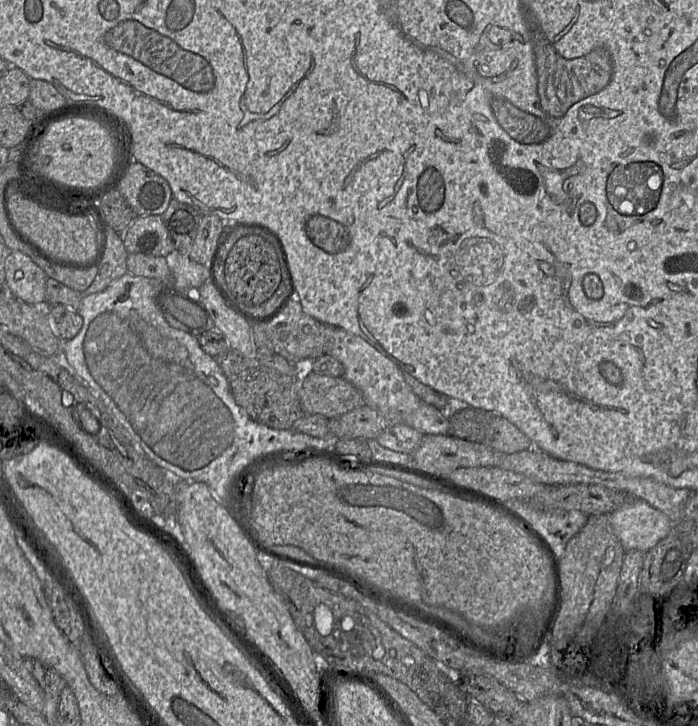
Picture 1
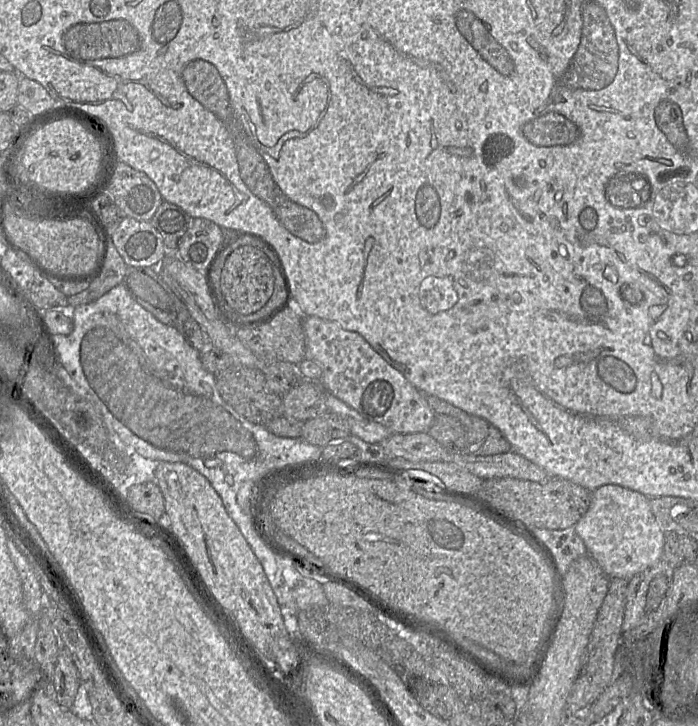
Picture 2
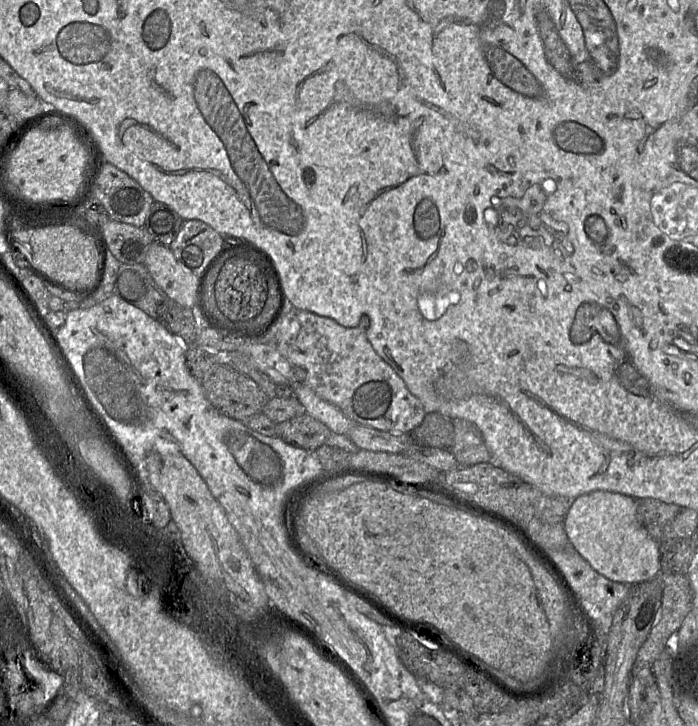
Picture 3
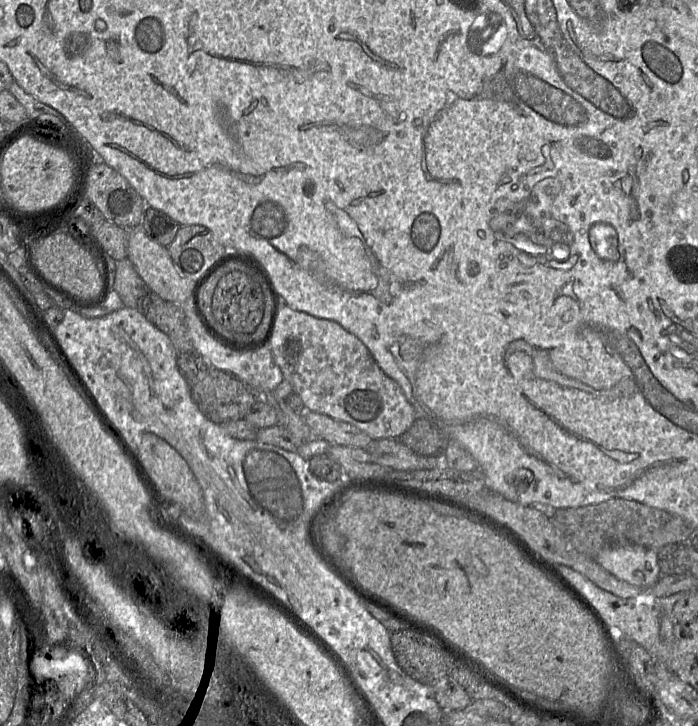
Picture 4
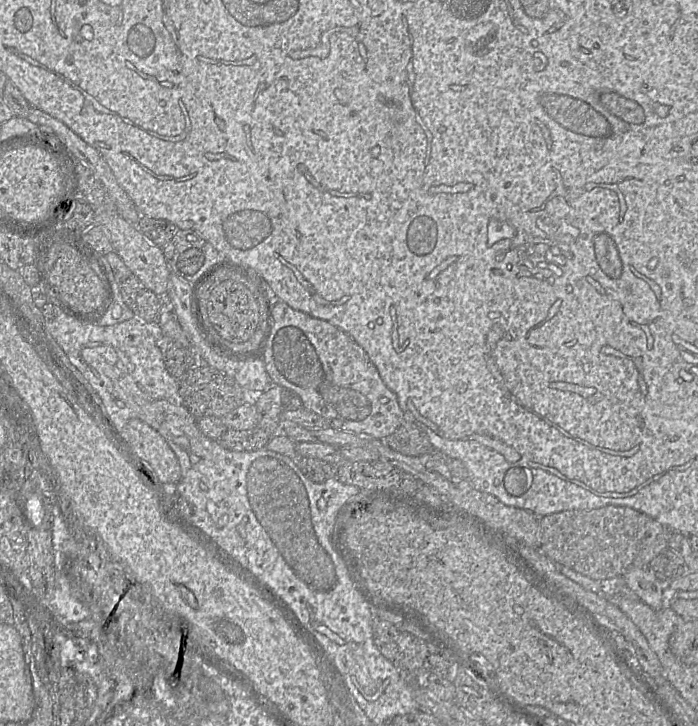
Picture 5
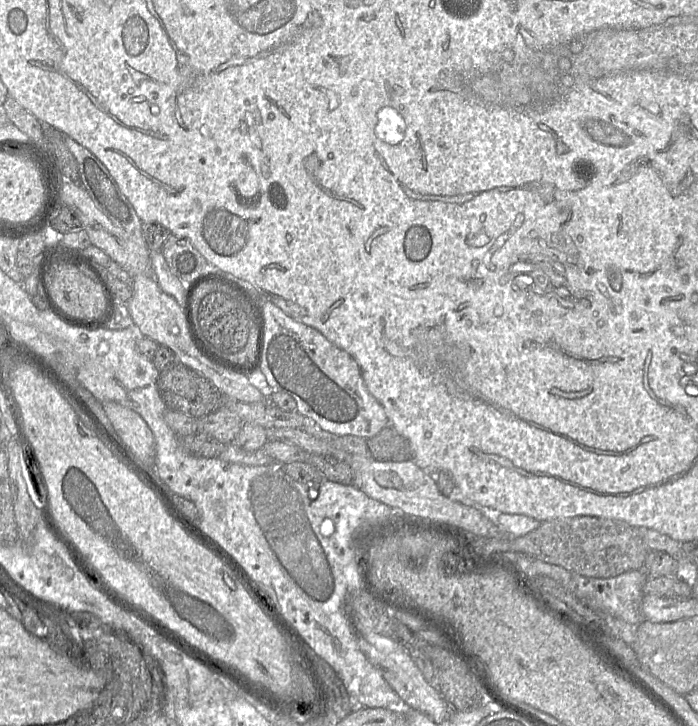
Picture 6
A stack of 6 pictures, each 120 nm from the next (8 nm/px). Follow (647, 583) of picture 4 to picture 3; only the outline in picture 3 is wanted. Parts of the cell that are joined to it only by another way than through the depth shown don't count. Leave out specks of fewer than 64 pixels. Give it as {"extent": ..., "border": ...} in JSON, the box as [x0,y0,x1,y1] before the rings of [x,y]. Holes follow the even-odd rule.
{"extent":[563,490,660,584],"border":[[[602,490],[581,495],[573,501],[563,524],[572,546],[607,579],[639,584],[660,576],[660,544],[639,521],[634,498]]]}

